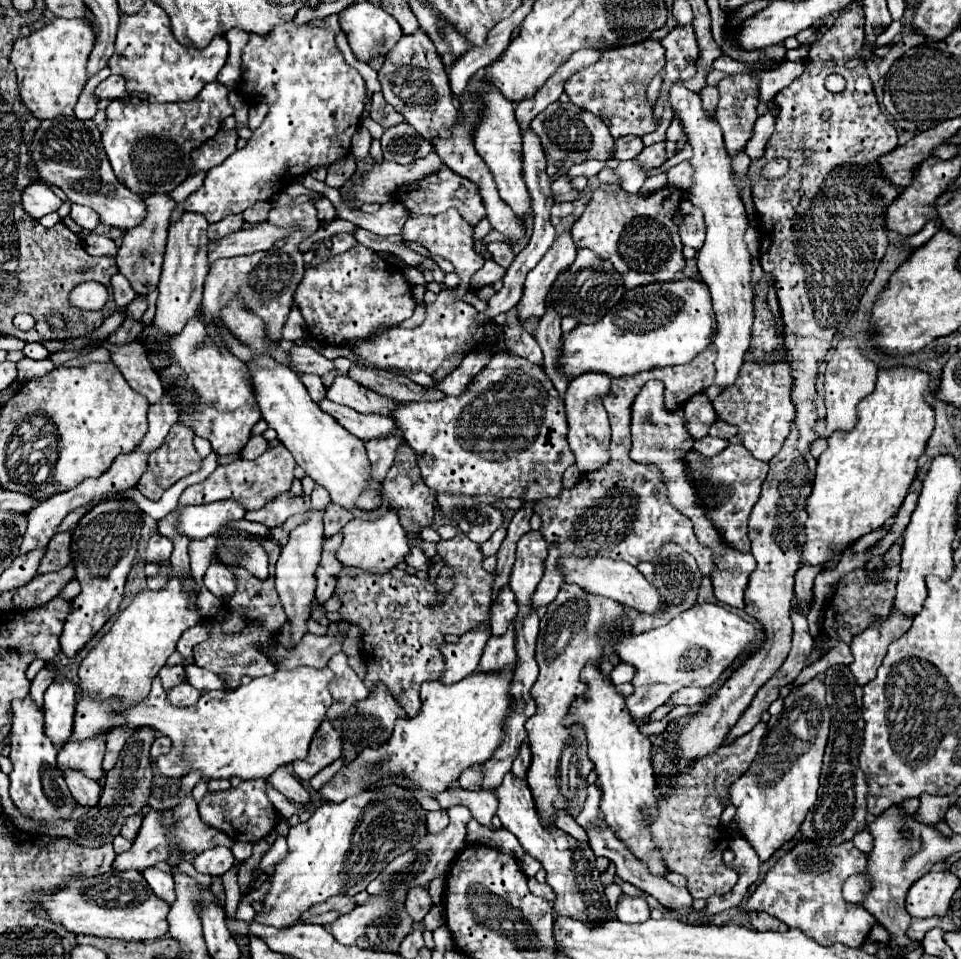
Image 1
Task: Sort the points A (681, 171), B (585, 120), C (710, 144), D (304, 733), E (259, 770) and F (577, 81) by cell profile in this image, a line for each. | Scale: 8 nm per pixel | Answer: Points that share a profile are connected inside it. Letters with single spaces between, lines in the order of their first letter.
A
B
C
D E
F

